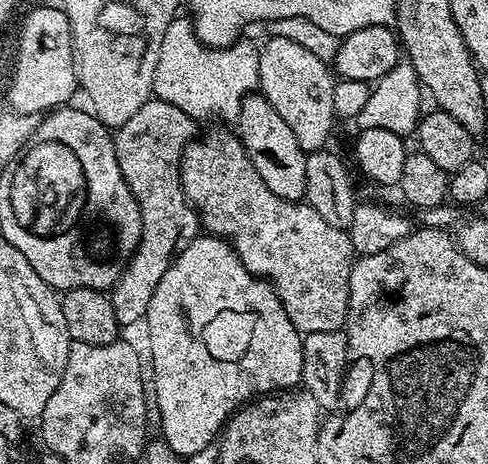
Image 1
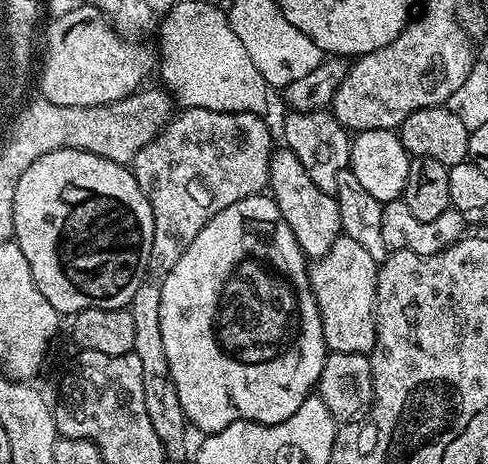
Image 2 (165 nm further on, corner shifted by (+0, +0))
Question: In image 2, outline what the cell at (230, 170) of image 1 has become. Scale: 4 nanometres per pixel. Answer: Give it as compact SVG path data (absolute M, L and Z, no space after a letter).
M341 234L324 257L309 267L308 277L322 318L324 346L342 354L371 353L376 341L376 270L378 262L354 238Z

